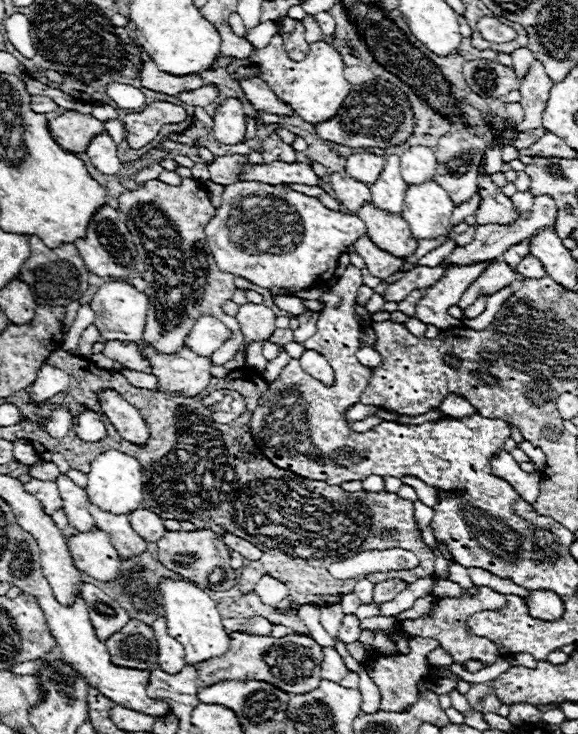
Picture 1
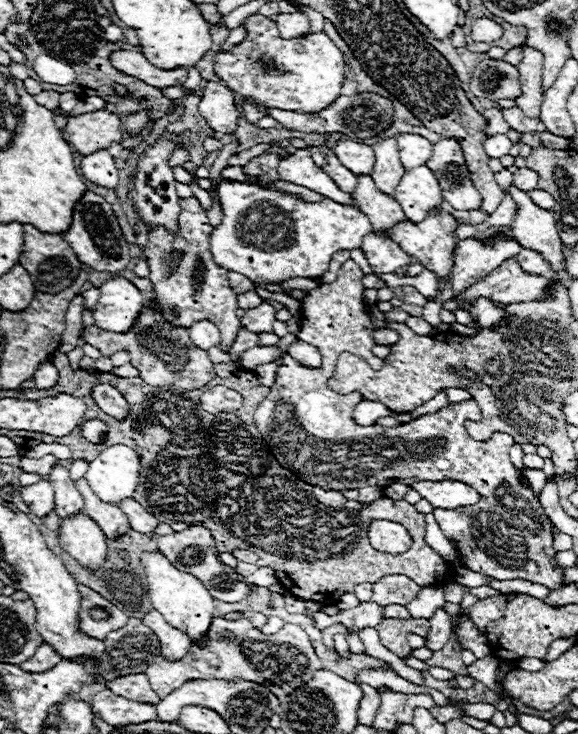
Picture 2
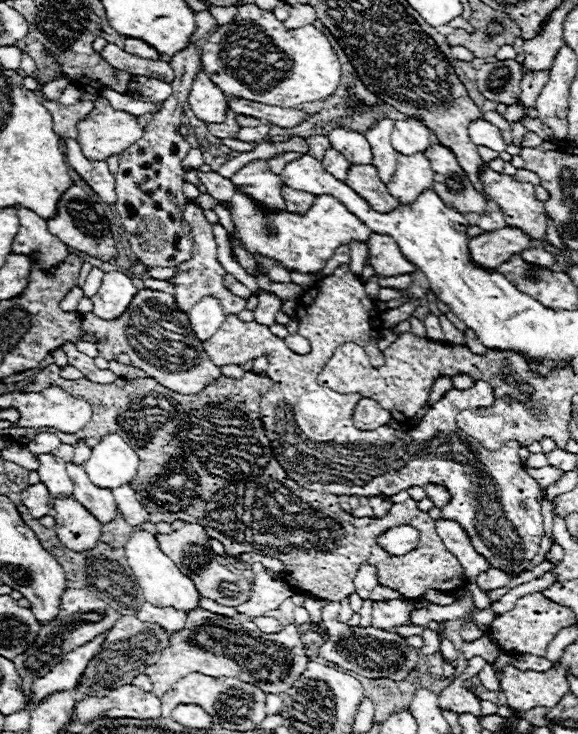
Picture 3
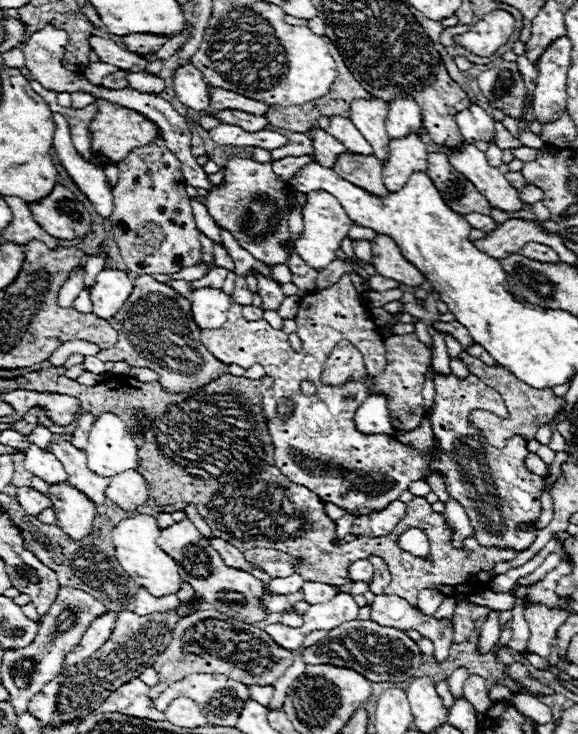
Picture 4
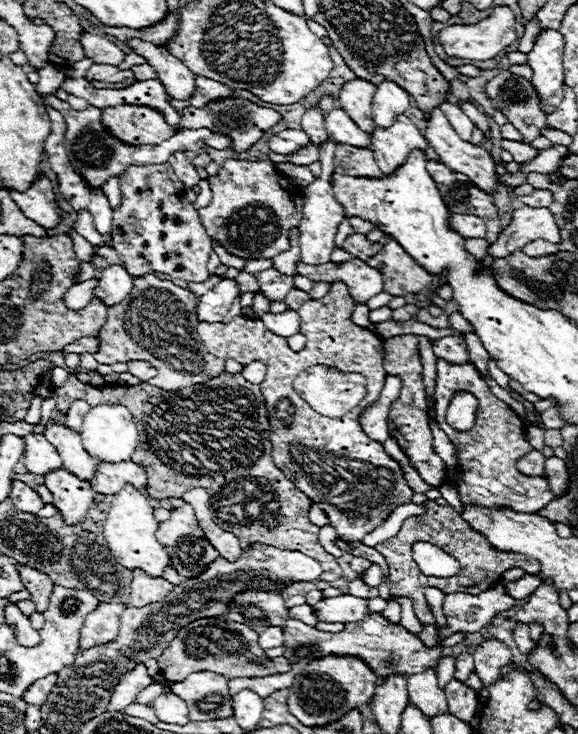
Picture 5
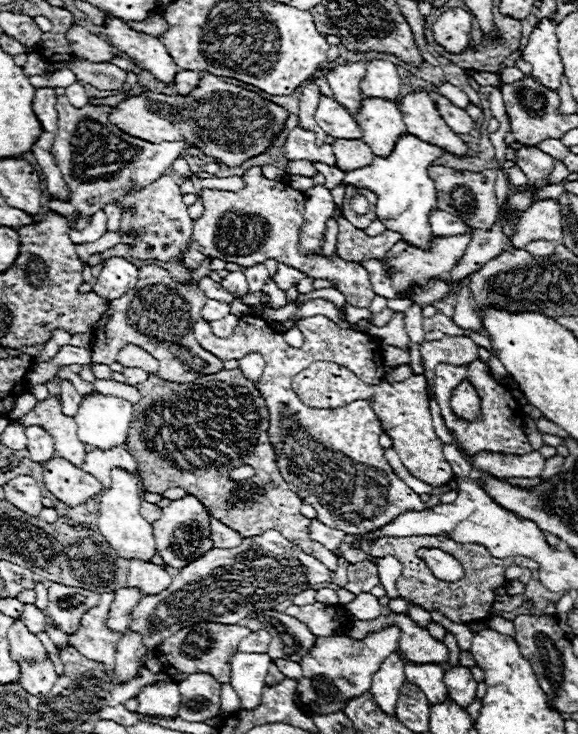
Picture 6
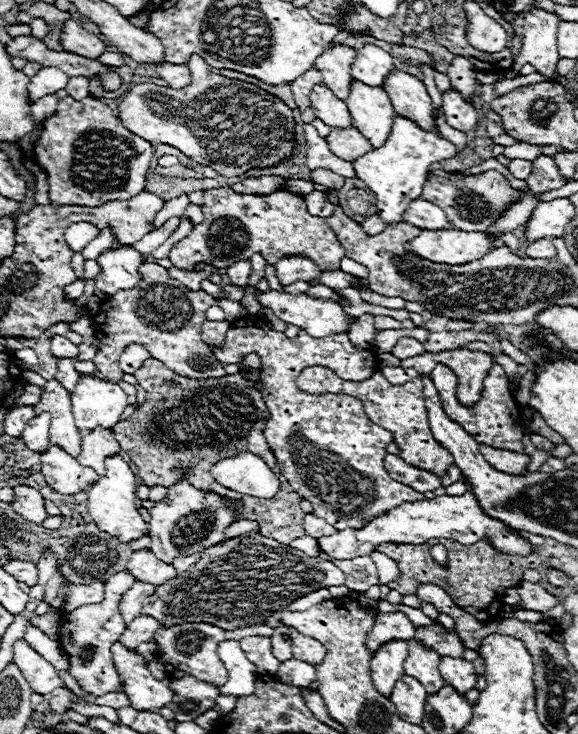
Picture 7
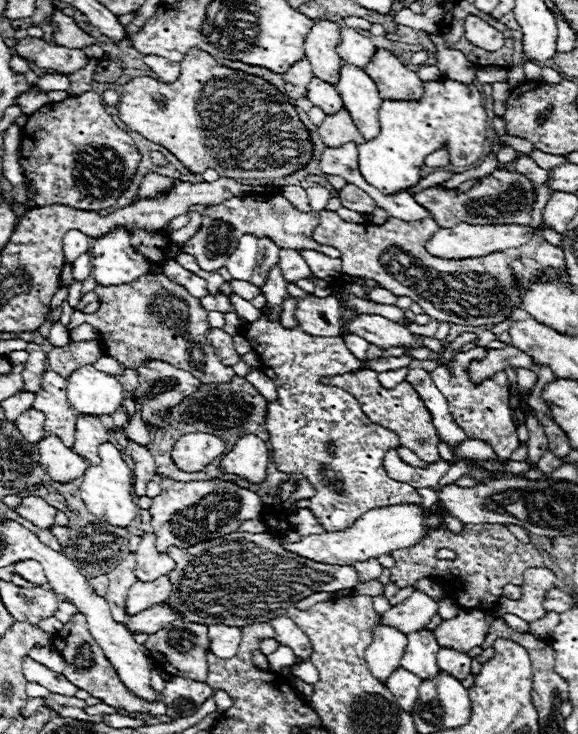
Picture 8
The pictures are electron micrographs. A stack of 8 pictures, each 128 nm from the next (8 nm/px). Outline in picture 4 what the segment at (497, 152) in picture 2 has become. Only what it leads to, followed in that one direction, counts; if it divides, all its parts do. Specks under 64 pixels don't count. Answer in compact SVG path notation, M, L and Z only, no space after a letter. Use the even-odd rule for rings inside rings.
M472 106L460 114L456 114L456 124L458 128L462 128L462 136L466 142L474 144L474 142L492 142L496 140L494 134L494 118L488 116L480 106Z

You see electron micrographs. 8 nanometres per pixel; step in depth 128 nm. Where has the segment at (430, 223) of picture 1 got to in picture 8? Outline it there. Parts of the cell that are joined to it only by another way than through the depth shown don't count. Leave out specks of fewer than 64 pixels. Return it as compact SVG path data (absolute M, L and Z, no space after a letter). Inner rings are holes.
M344 64L340 70L340 82L336 86L344 100L344 108L350 112L354 124L366 140L372 140L380 134L378 110L382 98L374 80L360 68Z

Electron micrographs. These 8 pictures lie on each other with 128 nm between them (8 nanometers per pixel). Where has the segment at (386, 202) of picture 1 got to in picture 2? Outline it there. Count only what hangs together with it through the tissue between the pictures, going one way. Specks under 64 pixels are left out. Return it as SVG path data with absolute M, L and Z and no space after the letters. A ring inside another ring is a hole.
M386 138L378 142L374 146L374 152L376 152L376 164L372 170L372 180L376 182L376 188L380 188L380 192L384 192L386 196L392 196L404 176L404 166L398 156L396 140Z

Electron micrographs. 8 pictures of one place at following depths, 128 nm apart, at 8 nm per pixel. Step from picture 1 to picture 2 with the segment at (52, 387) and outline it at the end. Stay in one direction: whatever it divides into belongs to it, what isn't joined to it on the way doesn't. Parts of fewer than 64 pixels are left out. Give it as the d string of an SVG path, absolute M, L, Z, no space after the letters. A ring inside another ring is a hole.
M44 362L34 376L34 384L38 390L48 390L58 382L58 370L54 368L52 362Z

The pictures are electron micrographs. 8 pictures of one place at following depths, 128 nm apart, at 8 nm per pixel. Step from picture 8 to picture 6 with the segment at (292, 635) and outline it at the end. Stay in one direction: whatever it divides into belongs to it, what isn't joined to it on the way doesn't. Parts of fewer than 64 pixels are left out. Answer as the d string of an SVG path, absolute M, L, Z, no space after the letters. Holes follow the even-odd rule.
M386 628L384 632L376 632L366 640L352 640L348 636L330 636L316 642L316 646L302 658L302 684L296 686L296 698L306 712L330 714L340 712L348 700L362 696L370 690L372 676L380 670L380 664L396 652L396 640L400 630Z

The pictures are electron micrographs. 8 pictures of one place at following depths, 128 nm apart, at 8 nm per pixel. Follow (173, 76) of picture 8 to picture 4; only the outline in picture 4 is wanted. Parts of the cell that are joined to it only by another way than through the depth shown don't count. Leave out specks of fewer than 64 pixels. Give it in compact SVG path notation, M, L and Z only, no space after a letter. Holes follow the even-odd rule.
M210 86L210 110L242 110L248 114L264 116L268 112L268 104L240 96L236 92L228 92L222 88Z

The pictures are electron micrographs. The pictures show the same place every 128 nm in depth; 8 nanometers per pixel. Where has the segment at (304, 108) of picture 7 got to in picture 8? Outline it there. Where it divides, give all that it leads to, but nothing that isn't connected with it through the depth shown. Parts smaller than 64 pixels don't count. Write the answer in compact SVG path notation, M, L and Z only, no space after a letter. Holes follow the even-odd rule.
M304 58L300 60L300 64L296 64L294 68L288 70L288 74L284 74L284 82L286 82L286 94L294 100L304 98L306 96L306 88L310 84L310 80L314 78L312 66L310 62Z

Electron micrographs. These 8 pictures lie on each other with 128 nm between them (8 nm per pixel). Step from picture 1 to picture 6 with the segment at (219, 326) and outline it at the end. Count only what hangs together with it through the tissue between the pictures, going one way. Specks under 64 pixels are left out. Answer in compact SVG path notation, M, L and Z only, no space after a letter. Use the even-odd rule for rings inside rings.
M230 272L222 282L220 282L230 294L246 294L248 292L248 282L244 272ZM207 299L201 311L202 317L209 322L223 319L227 314L230 314L230 304L213 299Z

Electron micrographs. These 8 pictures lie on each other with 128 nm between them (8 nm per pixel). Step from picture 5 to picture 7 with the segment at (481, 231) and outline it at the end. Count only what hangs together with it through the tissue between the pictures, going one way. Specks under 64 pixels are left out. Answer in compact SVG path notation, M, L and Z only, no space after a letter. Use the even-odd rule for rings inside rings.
M414 200L408 206L408 212L404 214L406 222L410 222L412 226L418 226L422 230L440 230L440 228L452 228L452 224L448 222L446 214L432 202L428 200Z

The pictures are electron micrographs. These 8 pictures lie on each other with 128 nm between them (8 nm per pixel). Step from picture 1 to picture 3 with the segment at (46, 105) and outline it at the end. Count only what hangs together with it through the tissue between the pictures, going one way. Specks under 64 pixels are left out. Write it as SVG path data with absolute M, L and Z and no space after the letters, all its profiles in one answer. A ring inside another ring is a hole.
M60 76L60 78L56 78L54 82L42 86L42 96L44 96L46 100L58 100L60 94L64 92L64 88L66 88L68 84L70 84L68 78L66 78L66 76Z

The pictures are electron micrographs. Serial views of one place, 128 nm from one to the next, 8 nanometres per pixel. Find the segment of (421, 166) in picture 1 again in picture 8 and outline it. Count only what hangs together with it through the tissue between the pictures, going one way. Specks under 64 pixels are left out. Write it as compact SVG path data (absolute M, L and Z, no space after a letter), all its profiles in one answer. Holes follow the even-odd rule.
M340 28L342 40L338 44L338 54L346 64L352 64L356 68L366 68L366 64L372 62L376 56L376 46L370 38L358 34L358 30L352 28Z

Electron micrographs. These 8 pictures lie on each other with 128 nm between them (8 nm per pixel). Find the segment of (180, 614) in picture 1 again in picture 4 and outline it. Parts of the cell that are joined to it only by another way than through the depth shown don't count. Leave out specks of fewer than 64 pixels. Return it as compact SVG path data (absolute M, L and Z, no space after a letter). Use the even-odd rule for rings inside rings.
M134 514L132 518L122 520L112 530L112 542L116 548L116 558L120 560L122 568L132 576L132 580L138 586L144 586L152 596L162 598L168 594L176 594L182 586L182 578L178 574L176 560L172 560L172 556L168 556L166 552L162 552L156 546L156 536L160 536L156 520L142 516L142 514Z

